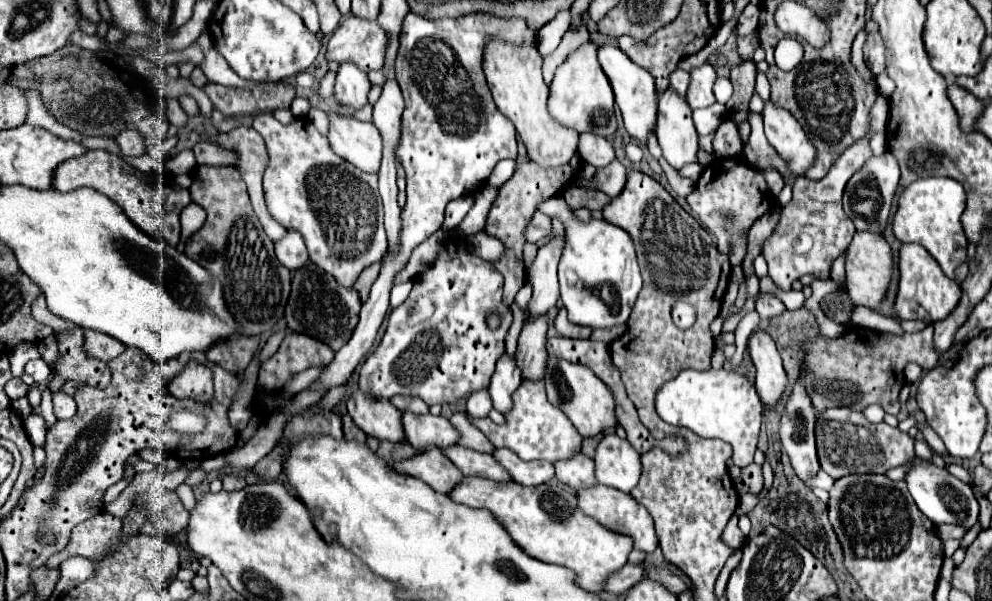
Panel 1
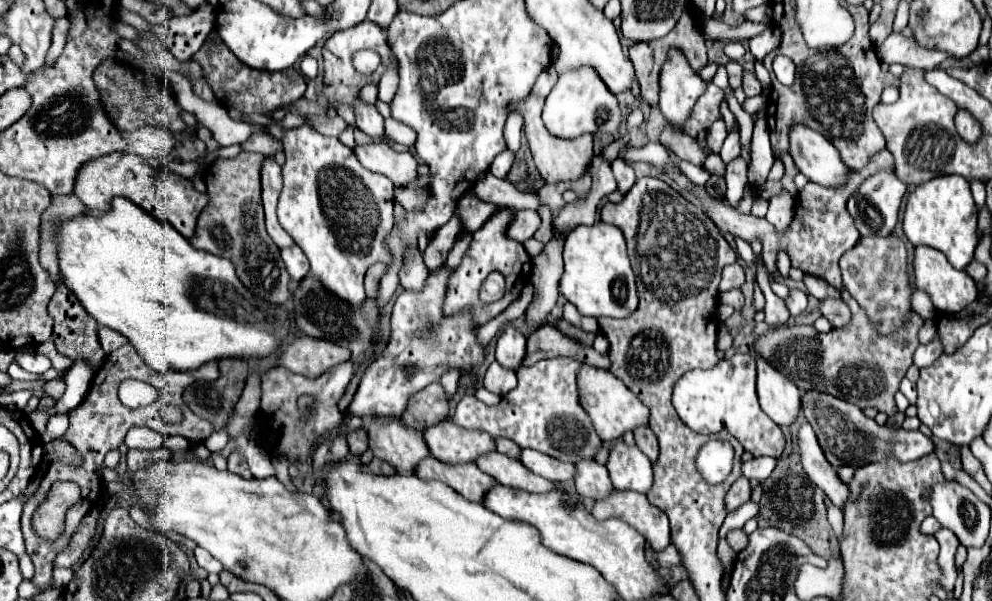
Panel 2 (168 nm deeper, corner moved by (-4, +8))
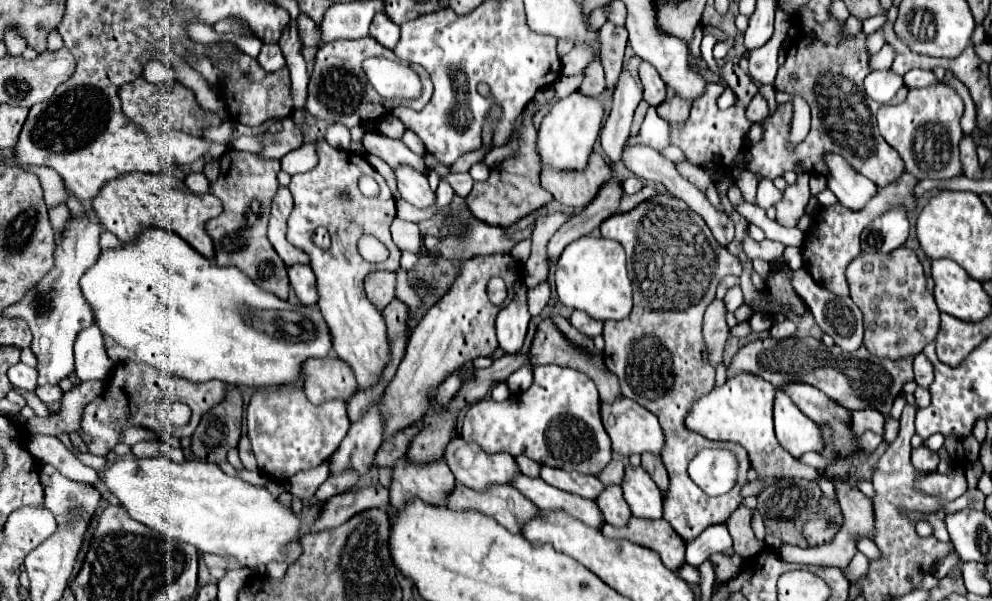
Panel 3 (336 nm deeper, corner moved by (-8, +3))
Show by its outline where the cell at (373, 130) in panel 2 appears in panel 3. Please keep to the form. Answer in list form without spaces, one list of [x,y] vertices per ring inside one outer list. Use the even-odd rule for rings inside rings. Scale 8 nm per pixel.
[[[367,128],[365,136],[363,136],[363,146],[367,152],[379,156],[381,160],[385,160],[389,166],[399,166],[399,164],[409,164],[413,168],[417,168],[419,172],[427,172],[423,166],[423,158],[413,154],[401,140],[389,138],[381,132],[377,132],[375,128]]]

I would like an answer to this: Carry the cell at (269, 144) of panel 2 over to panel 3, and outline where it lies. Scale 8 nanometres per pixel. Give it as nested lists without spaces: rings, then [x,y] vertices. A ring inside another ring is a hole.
[[[313,142],[303,144],[297,150],[291,150],[289,154],[285,154],[281,158],[281,168],[291,176],[297,174],[297,172],[307,172],[315,166],[317,166],[317,154],[315,154]]]

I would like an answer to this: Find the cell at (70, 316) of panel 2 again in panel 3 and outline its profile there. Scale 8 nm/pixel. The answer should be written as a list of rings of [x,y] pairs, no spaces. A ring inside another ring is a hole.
[[[63,204],[49,210],[49,220],[51,220],[51,224],[53,224],[53,230],[55,230],[55,236],[57,236],[57,238],[65,232],[69,218],[71,218],[71,216],[69,216],[69,210],[67,210],[67,206],[63,206]]]

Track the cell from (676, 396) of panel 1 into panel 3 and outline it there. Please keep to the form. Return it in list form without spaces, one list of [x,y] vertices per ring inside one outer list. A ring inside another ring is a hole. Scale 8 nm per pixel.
[[[739,372],[733,378],[727,378],[723,386],[715,386],[709,394],[701,396],[693,402],[693,408],[689,410],[689,416],[685,424],[699,432],[701,436],[709,440],[731,440],[739,442],[751,460],[751,466],[759,472],[759,476],[799,476],[799,478],[819,478],[819,470],[801,466],[781,444],[777,444],[775,432],[773,432],[773,398],[775,388],[767,380],[761,380],[759,376],[753,376],[749,372]]]

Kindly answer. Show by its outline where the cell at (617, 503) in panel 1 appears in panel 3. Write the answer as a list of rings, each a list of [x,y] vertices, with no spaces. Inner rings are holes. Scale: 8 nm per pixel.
[[[631,516],[625,528],[613,528],[611,524],[605,524],[601,532],[607,538],[627,538],[639,546],[655,550],[669,570],[677,570],[685,562],[685,542],[663,518],[641,520]]]

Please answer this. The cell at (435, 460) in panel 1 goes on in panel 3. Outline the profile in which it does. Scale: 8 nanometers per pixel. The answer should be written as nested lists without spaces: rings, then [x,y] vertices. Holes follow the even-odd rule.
[[[455,484],[447,496],[447,506],[457,510],[479,510],[495,518],[509,532],[519,532],[521,524],[539,514],[537,506],[509,484],[493,484],[487,492],[473,492],[463,484]]]

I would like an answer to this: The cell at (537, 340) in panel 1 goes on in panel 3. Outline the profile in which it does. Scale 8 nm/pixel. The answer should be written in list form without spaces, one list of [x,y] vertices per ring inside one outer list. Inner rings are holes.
[[[615,182],[605,184],[589,206],[585,206],[579,214],[575,214],[553,234],[553,238],[547,244],[547,262],[553,264],[553,258],[559,258],[559,254],[565,250],[567,244],[571,244],[581,236],[591,234],[605,218],[619,212],[621,194],[623,194],[621,184]]]

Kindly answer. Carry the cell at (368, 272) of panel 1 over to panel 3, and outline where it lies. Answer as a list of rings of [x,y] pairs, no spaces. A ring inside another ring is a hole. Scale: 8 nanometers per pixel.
[[[371,272],[365,278],[365,292],[367,298],[373,302],[377,310],[383,310],[395,298],[395,272]]]

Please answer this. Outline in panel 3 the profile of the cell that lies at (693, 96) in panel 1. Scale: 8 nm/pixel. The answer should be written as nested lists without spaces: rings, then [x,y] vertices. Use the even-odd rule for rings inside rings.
[[[709,84],[707,92],[703,98],[693,102],[689,120],[685,122],[683,130],[671,126],[671,144],[679,146],[689,162],[701,166],[705,160],[715,162],[719,168],[727,168],[735,154],[745,146],[745,136],[747,136],[747,120],[743,120],[741,112],[723,112],[717,108],[717,98],[723,94],[725,86],[723,84]],[[737,114],[737,116],[735,116]],[[741,122],[741,126],[739,126]]]

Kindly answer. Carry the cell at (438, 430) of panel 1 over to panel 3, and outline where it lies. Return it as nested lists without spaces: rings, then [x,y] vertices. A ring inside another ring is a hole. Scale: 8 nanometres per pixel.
[[[457,436],[447,444],[443,452],[447,466],[455,476],[455,482],[463,486],[469,486],[473,490],[485,490],[489,484],[507,484],[515,474],[519,474],[513,456],[505,452],[487,454],[481,446],[473,442],[469,444],[469,456],[465,450],[467,442]]]

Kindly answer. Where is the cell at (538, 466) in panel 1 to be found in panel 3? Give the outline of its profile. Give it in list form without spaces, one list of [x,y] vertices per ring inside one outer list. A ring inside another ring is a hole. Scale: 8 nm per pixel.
[[[541,466],[541,478],[555,488],[579,494],[589,500],[595,500],[597,494],[603,490],[603,484],[595,476],[577,471],[565,472],[551,466]]]

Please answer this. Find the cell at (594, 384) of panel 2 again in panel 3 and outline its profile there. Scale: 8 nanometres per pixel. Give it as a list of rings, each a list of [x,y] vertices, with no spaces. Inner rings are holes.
[[[625,396],[613,400],[611,404],[601,402],[601,420],[603,426],[611,438],[613,444],[613,452],[621,454],[621,456],[631,456],[631,454],[641,454],[641,452],[651,452],[651,454],[661,454],[663,448],[663,432],[661,426],[655,418],[655,414],[651,414],[647,408],[639,406],[635,400],[629,400]]]

